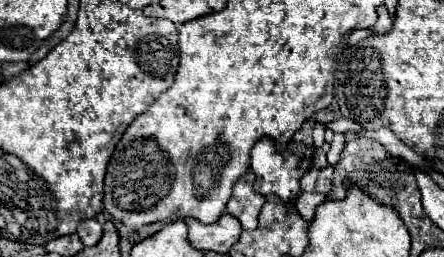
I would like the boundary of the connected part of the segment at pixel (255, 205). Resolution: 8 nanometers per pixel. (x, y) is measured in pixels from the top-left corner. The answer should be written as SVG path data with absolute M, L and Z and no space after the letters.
M249 170L233 186L233 196L225 208L227 214L235 216L241 222L243 230L257 228L257 216L261 212L261 206L265 204L265 198L259 196L257 192L253 192L253 182L255 182L255 174Z

